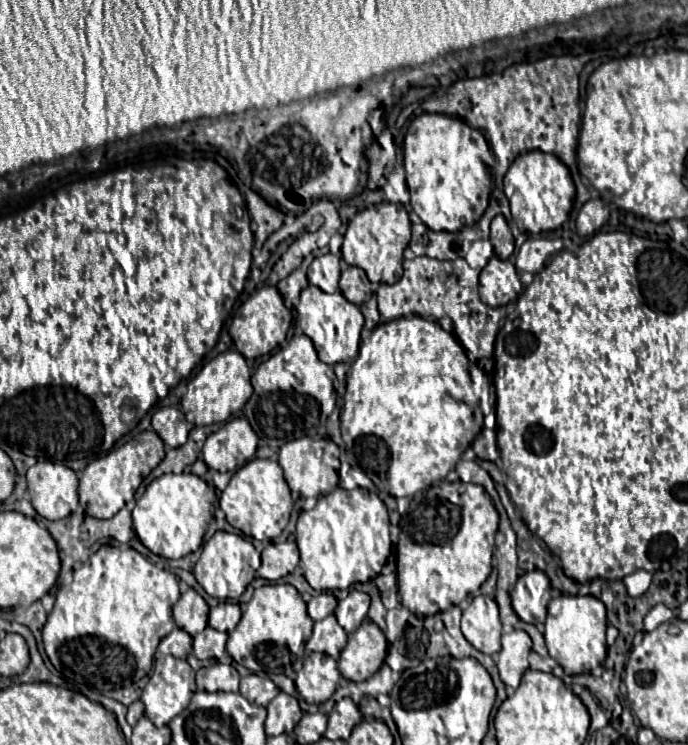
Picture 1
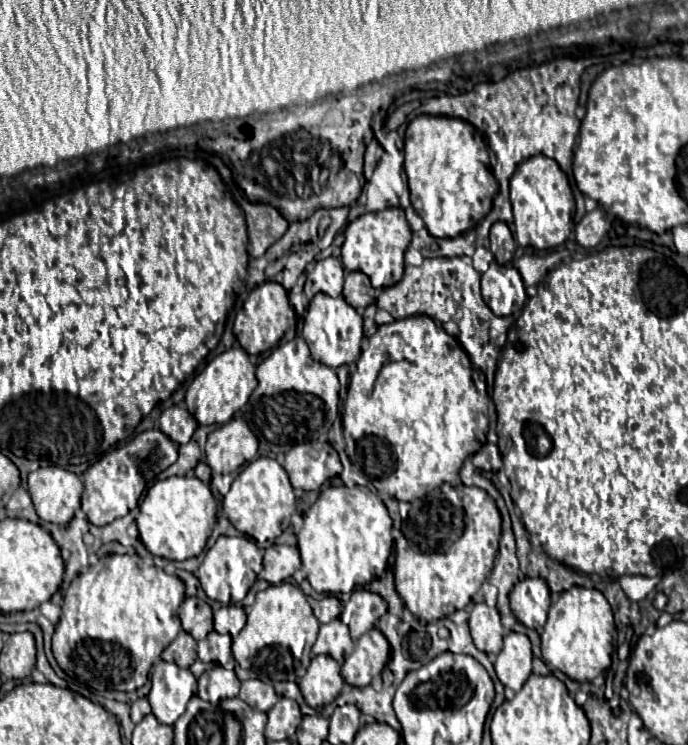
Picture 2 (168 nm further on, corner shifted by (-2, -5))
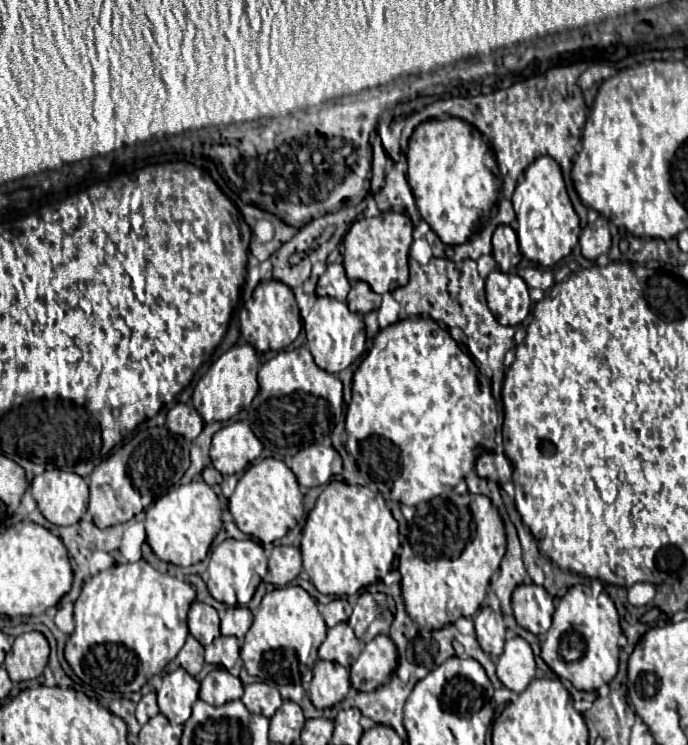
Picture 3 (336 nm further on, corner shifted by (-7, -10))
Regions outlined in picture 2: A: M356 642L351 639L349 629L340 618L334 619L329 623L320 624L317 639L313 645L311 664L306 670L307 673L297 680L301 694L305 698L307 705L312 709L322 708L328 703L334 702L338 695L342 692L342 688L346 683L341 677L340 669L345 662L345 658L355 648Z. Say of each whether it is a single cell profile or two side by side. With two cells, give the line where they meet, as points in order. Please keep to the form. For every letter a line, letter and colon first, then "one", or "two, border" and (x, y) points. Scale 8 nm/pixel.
A: two, border (314, 656), (320, 653), (327, 654), (339, 665)

